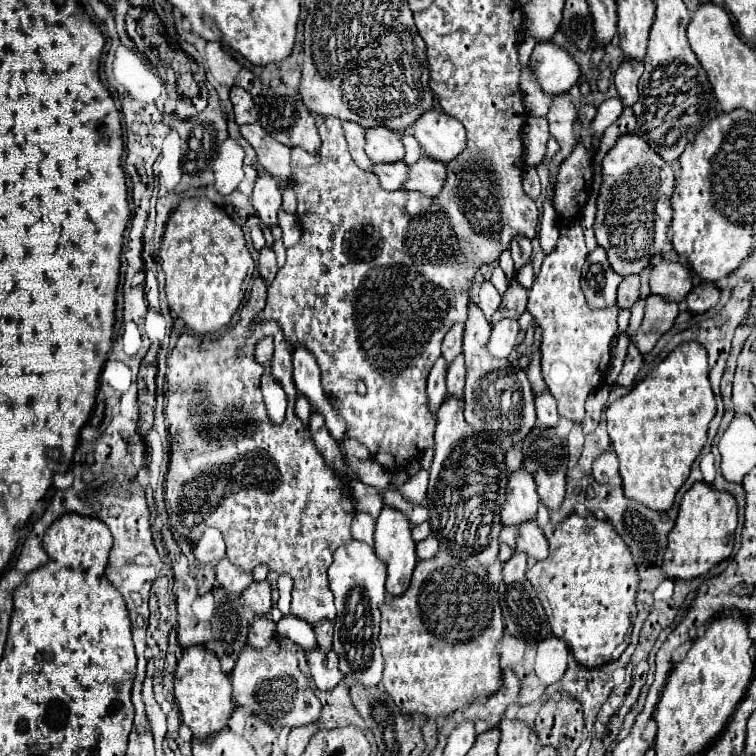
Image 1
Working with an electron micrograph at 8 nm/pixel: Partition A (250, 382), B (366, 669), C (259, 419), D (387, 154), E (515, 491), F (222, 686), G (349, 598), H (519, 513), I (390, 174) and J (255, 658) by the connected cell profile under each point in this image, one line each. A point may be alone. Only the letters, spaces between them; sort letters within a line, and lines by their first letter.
A C
B G
D
E H
F
I
J

